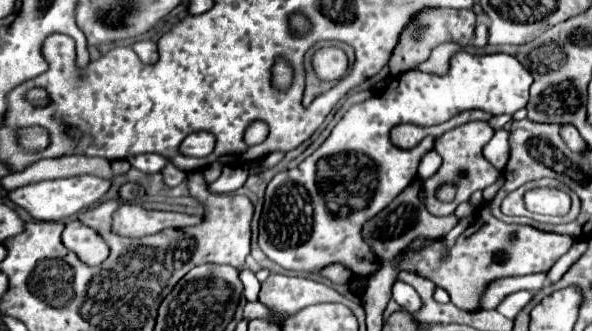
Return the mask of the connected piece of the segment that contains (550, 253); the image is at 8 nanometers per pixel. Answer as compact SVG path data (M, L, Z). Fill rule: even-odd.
M485 202L473 224L445 250L443 240L433 240L420 252L408 252L398 264L400 271L410 271L430 279L437 287L447 291L450 301L460 309L475 311L480 307L480 296L489 282L501 276L537 274L547 272L573 244L571 236L541 232L531 226L506 224L493 216L490 203ZM497 224L497 232L495 232Z

